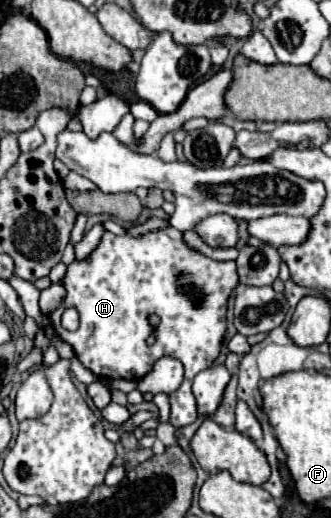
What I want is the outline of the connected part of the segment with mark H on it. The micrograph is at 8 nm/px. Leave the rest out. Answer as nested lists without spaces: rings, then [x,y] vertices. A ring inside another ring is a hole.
[[[153,217],[143,225],[129,227],[125,235],[105,233],[99,247],[89,257],[85,257],[83,261],[73,261],[67,267],[67,273],[63,277],[65,297],[63,297],[61,305],[53,313],[49,313],[49,319],[51,319],[55,333],[63,341],[73,345],[73,351],[79,357],[79,361],[87,369],[91,369],[97,377],[123,377],[123,379],[137,381],[149,373],[151,365],[157,359],[161,359],[165,355],[179,359],[185,367],[185,379],[183,379],[183,385],[175,393],[169,395],[171,397],[169,423],[175,427],[185,427],[197,419],[197,403],[195,403],[195,397],[191,391],[193,377],[199,371],[211,367],[219,355],[221,341],[225,335],[227,299],[231,295],[231,289],[239,283],[239,277],[237,277],[235,261],[221,263],[221,261],[213,261],[213,259],[193,251],[191,247],[187,247],[183,243],[181,233],[167,225],[169,225],[167,219]],[[191,289],[197,289],[199,295],[191,295]],[[69,305],[77,307],[81,313],[81,323],[75,333],[63,329],[61,321],[59,321],[63,309],[67,309]],[[151,313],[157,313],[161,317],[161,323],[159,323],[157,341],[155,341],[155,345],[149,347],[147,337],[151,333],[151,325],[149,325],[147,317]]]

